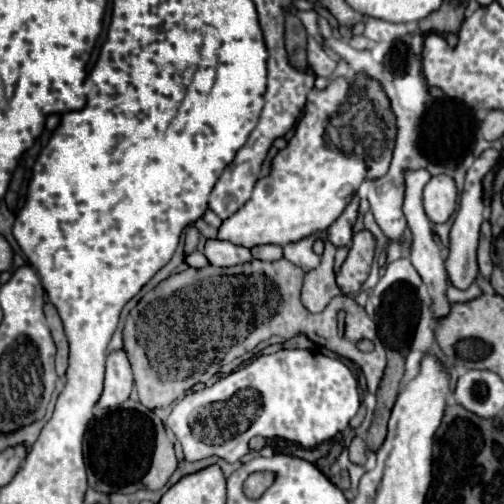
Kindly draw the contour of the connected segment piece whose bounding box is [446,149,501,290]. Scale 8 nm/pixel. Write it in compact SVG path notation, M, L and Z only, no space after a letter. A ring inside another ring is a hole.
M487 149L475 159L471 167L467 170L464 182L464 192L460 198L460 208L456 212L452 230L450 230L450 246L448 246L448 258L446 258L446 272L448 280L454 288L466 290L478 276L478 264L476 264L476 246L478 246L478 236L480 236L480 224L482 224L482 178L493 169L501 160L501 153L495 149Z

